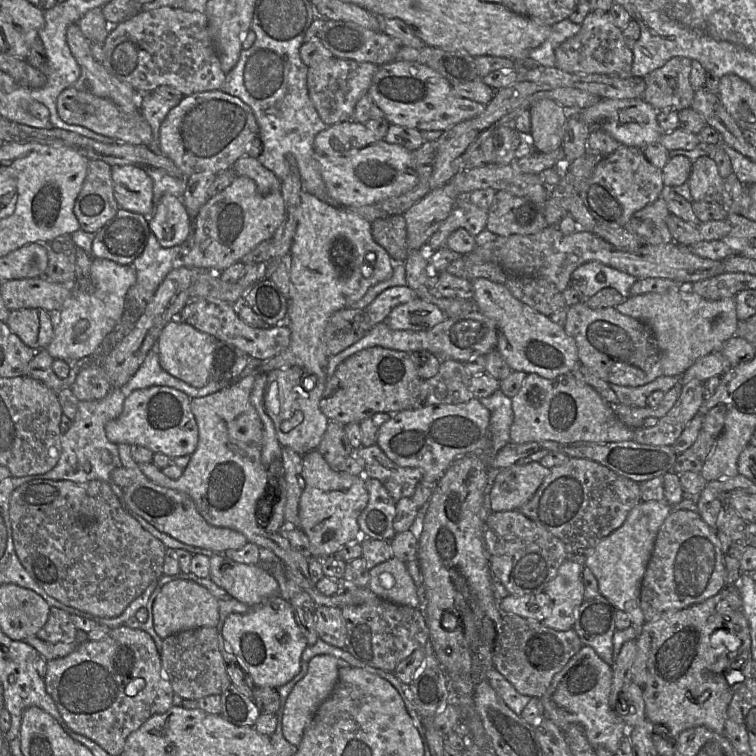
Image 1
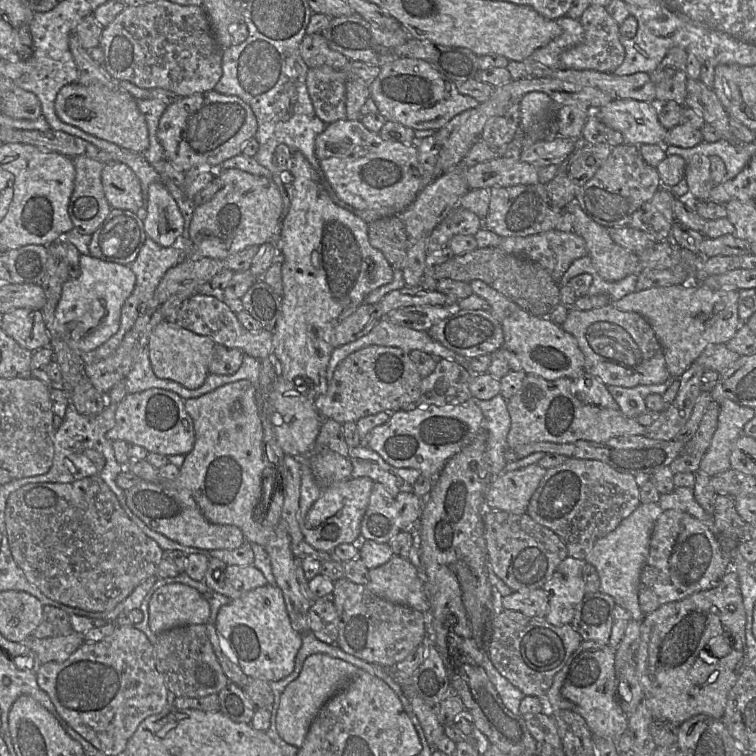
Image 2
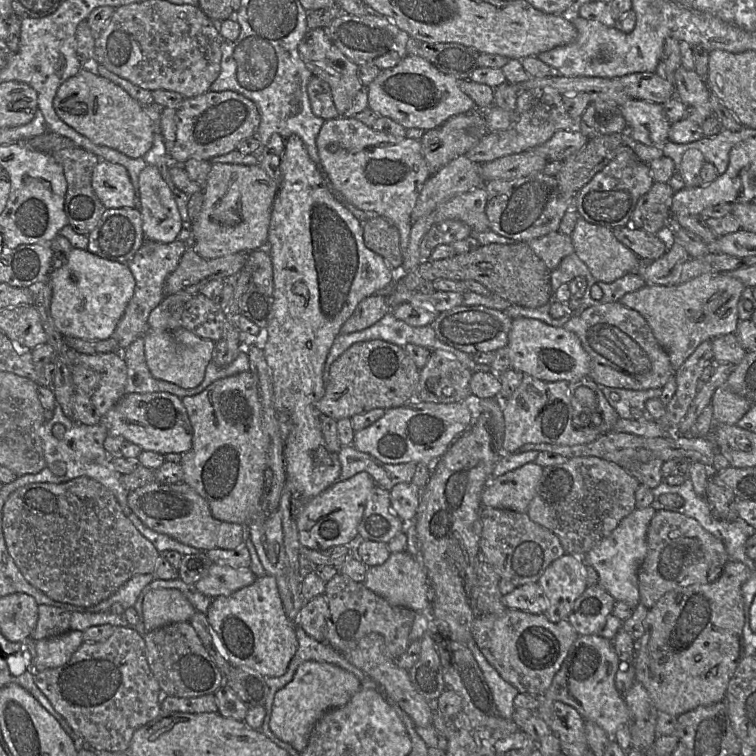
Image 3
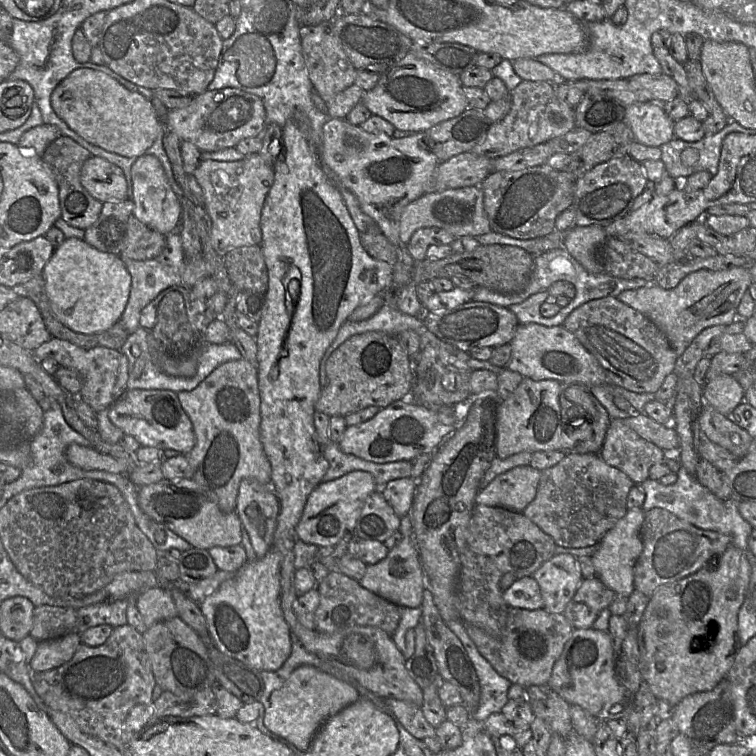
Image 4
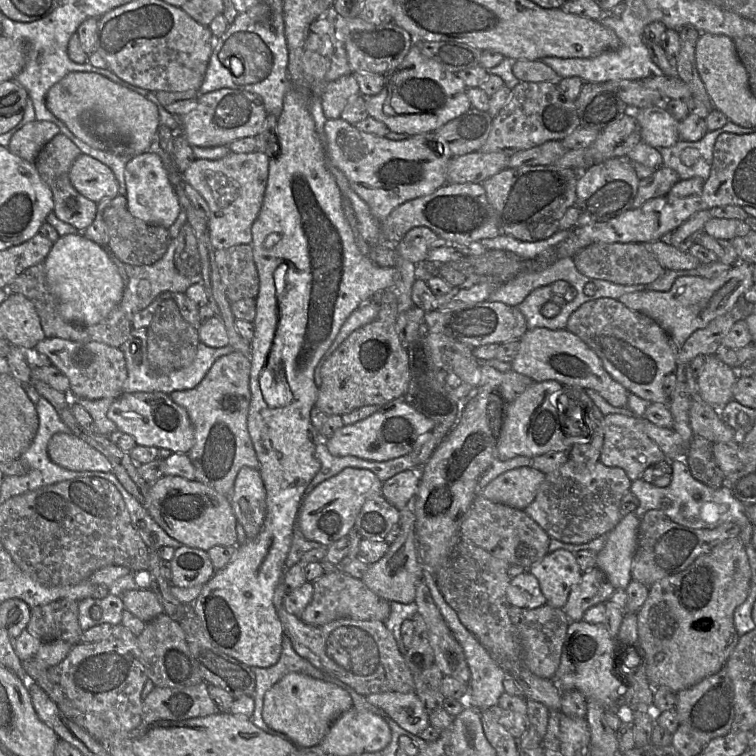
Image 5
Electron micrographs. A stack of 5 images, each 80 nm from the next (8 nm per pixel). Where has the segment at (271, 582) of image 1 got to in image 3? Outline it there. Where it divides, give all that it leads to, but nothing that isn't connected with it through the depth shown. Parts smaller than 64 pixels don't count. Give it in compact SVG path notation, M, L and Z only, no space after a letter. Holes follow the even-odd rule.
M212 563L208 572L194 586L200 593L214 598L228 596L252 584L256 578L250 567L232 568L228 565Z

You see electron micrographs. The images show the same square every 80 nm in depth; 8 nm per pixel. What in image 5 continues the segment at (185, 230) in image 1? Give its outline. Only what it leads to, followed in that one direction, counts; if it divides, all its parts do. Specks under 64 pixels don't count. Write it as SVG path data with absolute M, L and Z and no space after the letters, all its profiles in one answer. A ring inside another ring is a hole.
M150 152L133 156L126 164L124 178L126 184L126 208L130 214L147 224L168 229L179 215L180 203L161 158L157 154Z

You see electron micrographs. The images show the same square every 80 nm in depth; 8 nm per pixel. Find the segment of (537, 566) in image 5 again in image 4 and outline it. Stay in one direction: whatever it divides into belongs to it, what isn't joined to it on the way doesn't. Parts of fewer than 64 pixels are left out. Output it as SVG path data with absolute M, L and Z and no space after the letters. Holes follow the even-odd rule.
M556 554L533 574L543 600L544 609L551 614L563 614L583 580L577 559L569 554Z

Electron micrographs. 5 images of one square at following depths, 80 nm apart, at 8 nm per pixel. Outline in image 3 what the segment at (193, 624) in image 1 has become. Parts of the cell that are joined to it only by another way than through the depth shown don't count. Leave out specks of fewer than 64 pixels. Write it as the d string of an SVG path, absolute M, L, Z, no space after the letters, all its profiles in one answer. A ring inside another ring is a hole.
M174 588L150 590L142 602L143 621L147 631L186 621L197 611L181 591Z

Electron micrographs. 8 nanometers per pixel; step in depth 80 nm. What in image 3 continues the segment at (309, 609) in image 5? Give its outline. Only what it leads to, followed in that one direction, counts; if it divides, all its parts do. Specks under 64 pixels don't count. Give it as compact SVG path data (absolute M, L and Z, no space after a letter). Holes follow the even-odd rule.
M340 572L326 582L323 595L327 599L330 611L325 640L338 652L346 653L356 648L358 642L370 633L383 636L385 655L393 660L398 659L408 649L411 643L409 635L416 615L415 611L391 605L366 588L364 584L355 582Z

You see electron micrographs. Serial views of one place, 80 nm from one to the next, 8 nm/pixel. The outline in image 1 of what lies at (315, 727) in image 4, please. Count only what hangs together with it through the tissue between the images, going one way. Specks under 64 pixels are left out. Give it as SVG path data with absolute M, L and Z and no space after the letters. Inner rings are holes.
M315 655L308 663L306 675L298 681L284 704L282 716L282 733L292 745L300 744L304 731L314 717L318 707L330 696L339 676L339 670L350 665L341 658L332 655Z

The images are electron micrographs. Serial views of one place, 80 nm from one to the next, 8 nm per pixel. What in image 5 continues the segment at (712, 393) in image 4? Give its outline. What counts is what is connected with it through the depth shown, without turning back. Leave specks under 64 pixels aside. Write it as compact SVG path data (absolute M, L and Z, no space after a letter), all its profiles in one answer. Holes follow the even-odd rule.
M716 355L705 357L702 371L697 377L699 396L709 405L721 409L733 400L733 390L739 372L723 363Z

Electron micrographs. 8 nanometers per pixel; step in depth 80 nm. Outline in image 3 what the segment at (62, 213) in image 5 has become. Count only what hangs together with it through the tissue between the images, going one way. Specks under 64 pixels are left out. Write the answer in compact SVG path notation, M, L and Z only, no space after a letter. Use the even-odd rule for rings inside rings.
M79 146L57 150L52 152L51 155L63 167L67 181L64 211L68 223L75 232L88 235L96 227L106 211L106 207L95 194L91 183L93 170L100 159L95 154Z

